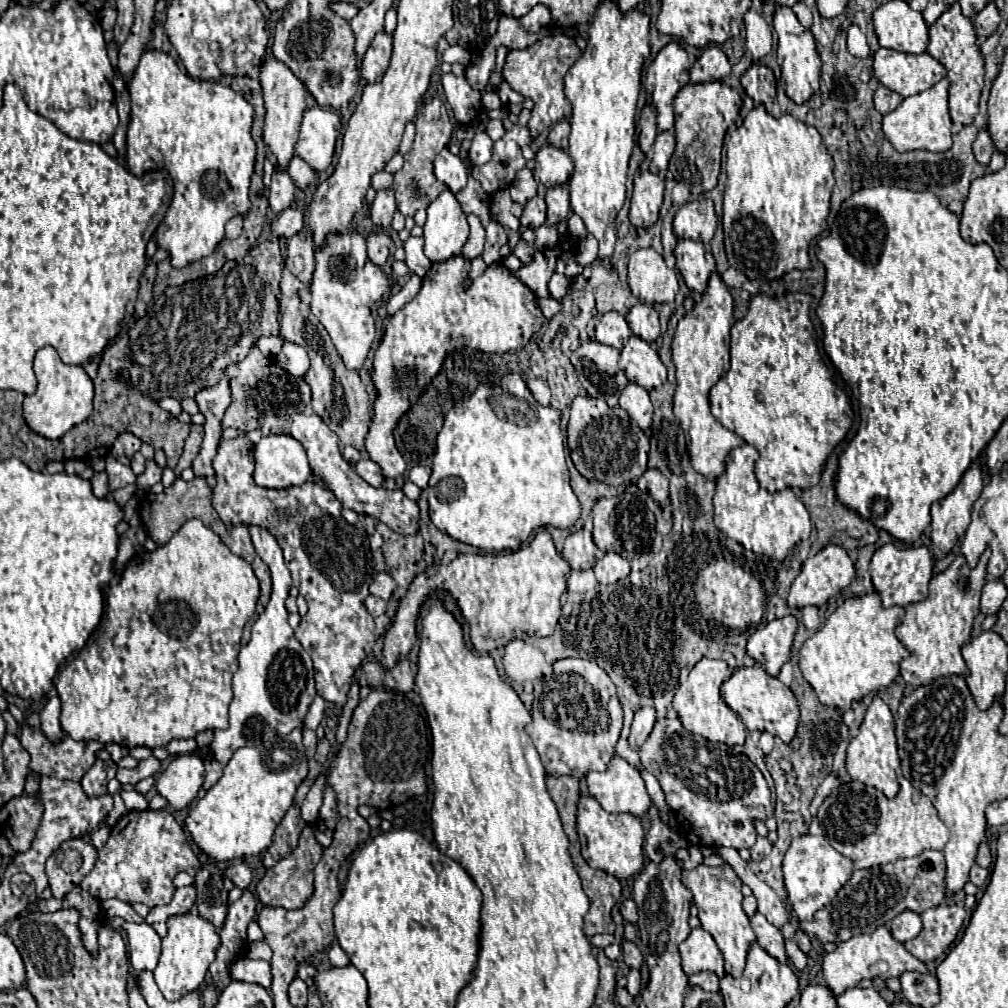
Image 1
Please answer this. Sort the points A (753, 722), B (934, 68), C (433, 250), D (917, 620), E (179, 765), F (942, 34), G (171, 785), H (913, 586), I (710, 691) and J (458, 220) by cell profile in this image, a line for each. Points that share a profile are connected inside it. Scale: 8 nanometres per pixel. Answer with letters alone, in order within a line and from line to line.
A
B
C J
D
E G
F
H
I

